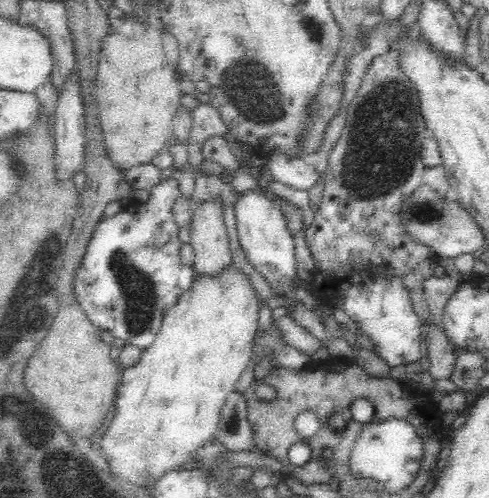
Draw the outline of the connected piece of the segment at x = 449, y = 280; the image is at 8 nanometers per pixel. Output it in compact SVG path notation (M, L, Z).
M445 273L443 276L430 274L430 276L422 278L420 282L424 285L423 296L427 300L429 312L434 315L434 319L438 321L438 325L441 327L441 314L444 305L450 296L458 290L458 274Z

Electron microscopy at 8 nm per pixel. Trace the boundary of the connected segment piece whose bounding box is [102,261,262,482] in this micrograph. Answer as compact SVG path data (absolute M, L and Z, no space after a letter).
M236 262L224 263L219 269L210 271L210 274L199 274L196 271L190 286L177 296L177 300L173 305L166 308L160 328L156 332L155 340L149 348L143 350L140 362L134 366L122 368L117 398L114 400L116 416L114 416L110 428L107 428L107 432L104 435L106 440L104 440L104 436L102 438L102 446L104 446L104 450L108 450L112 454L112 468L118 474L122 474L124 478L128 478L132 482L142 482L138 478L148 476L148 474L152 476L152 480L159 479L162 472L165 473L172 469L182 468L182 464L186 462L189 452L206 437L214 435L213 432L218 422L218 411L221 404L225 401L226 395L236 388L240 374L244 372L248 362L254 357L254 342L256 342L256 336L259 334L258 318L260 318L260 308L262 308L262 299L258 295L258 290L254 288L254 282L252 282L250 274L244 272L242 268L238 268Z

